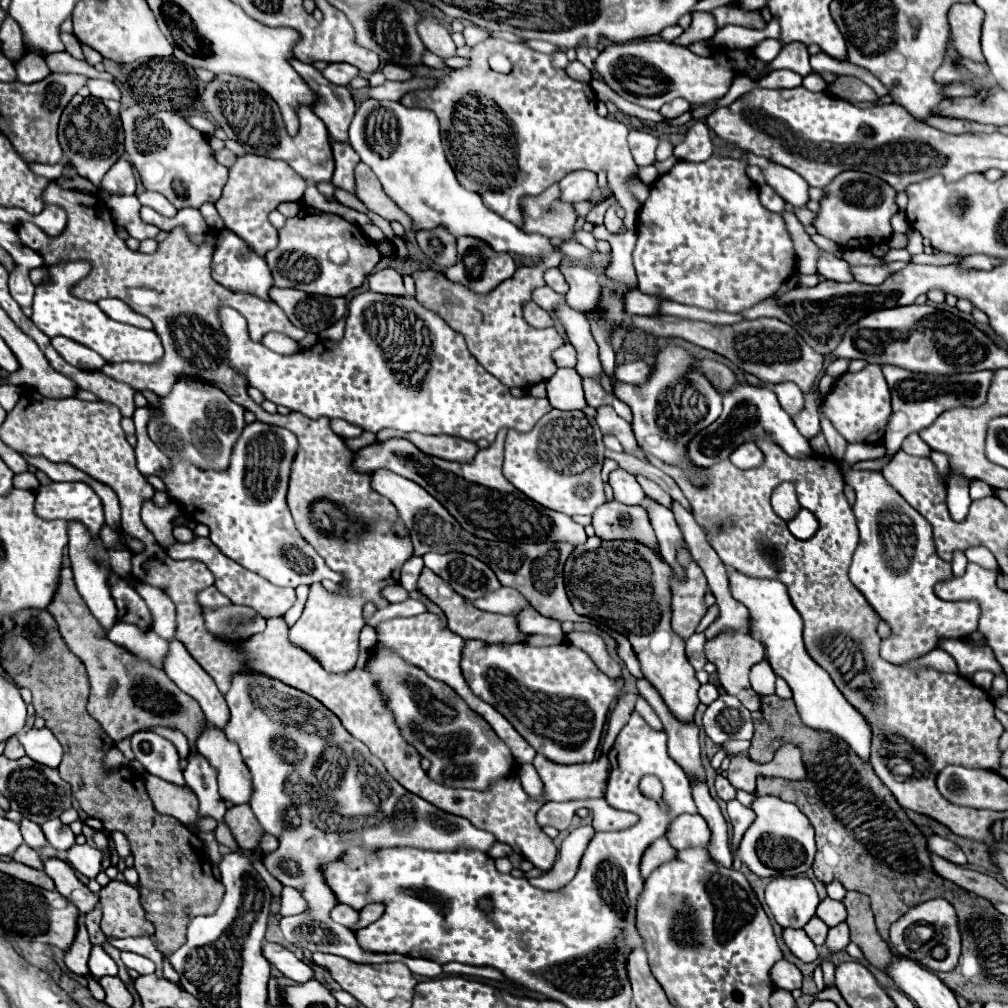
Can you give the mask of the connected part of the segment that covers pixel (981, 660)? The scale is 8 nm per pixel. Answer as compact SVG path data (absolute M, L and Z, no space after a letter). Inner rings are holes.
M942 639L940 647L956 659L960 675L964 675L968 679L972 679L972 675L980 669L988 669L994 675L1004 675L1002 667L994 659L994 653L986 645L984 647L972 647L972 645L964 645L964 641Z

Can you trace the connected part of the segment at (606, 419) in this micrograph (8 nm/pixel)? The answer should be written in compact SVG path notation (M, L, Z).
M602 405L602 407L598 407L598 415L596 415L596 421L598 421L598 425L600 425L600 429L606 429L606 431L614 431L616 433L616 429L626 429L626 431L630 431L632 427L630 427L630 423L628 421L624 421L616 411L614 411L614 407L612 405Z

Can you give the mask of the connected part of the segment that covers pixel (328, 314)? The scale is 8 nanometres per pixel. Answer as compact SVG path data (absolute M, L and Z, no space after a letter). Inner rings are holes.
M272 287L270 297L276 305L284 309L288 319L306 331L320 333L340 321L346 315L346 299L344 297L324 297L324 295L308 295L296 289L280 289Z

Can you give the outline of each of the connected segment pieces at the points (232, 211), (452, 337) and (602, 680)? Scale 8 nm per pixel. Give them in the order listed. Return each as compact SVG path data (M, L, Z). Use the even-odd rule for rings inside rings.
M248 153L238 157L238 161L230 167L230 179L222 197L214 205L230 231L234 231L258 255L266 255L278 243L278 229L268 223L268 213L282 201L300 201L304 189L306 181L288 163Z
M364 291L352 297L348 303L346 315L346 331L342 341L324 341L320 339L314 347L302 349L294 355L278 355L266 349L262 343L252 343L246 331L246 319L230 309L220 309L222 329L230 341L228 359L234 369L246 375L248 385L258 387L266 399L274 401L276 405L284 405L290 411L304 413L310 419L318 417L340 417L346 419L364 431L378 433L384 427L392 427L398 431L418 431L426 435L454 435L468 441L486 439L492 443L500 429L516 429L516 431L530 431L536 421L546 415L552 407L550 401L522 395L520 399L510 393L506 385L502 385L494 375L484 371L484 367L474 359L474 355L466 349L464 337L438 317L434 311L424 309L416 301L416 297L406 295L380 295L374 291ZM364 385L370 393L364 393Z
M466 639L462 661L460 661L464 679L468 681L472 693L482 701L490 703L498 713L502 713L516 731L542 755L554 763L588 763L594 761L596 749L602 737L602 729L610 711L610 705L620 695L624 679L612 679L596 667L592 657L582 649L576 649L572 643L558 643L550 647L534 647L528 643L480 643L478 639Z

